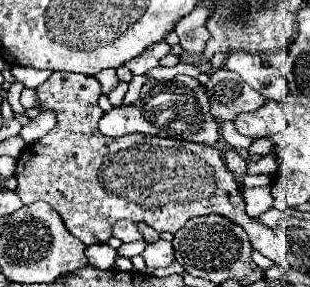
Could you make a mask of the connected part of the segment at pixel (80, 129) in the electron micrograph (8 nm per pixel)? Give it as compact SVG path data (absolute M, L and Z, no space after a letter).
M54 72L44 84L36 88L36 94L38 94L38 106L42 106L42 110L50 110L56 114L56 126L42 140L26 146L18 158L16 192L24 204L32 204L36 200L48 202L64 220L68 232L78 240L82 240L86 246L106 242L112 236L110 234L112 224L122 218L132 222L146 222L158 232L176 234L186 224L186 220L194 216L220 214L240 224L246 230L254 250L285 270L290 268L287 260L290 251L289 237L281 235L280 238L275 238L279 223L275 229L272 229L260 224L256 218L248 218L248 214L244 212L244 200L238 194L238 182L228 172L220 150L204 144L192 144L192 142L156 138L144 134L130 134L120 138L110 138L100 134L98 120L104 116L104 112L98 106L100 84L92 76L74 74L74 72Z

